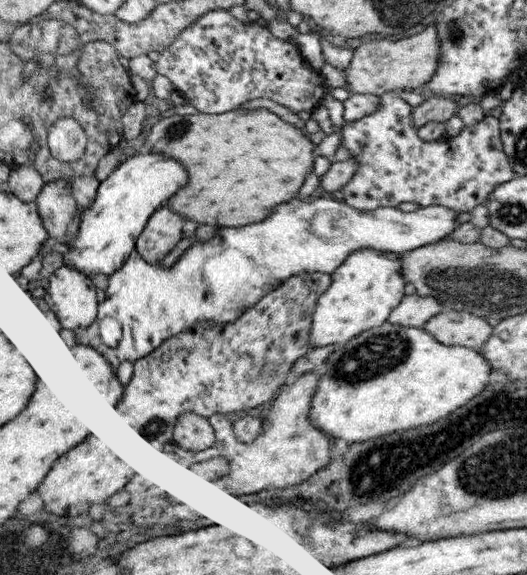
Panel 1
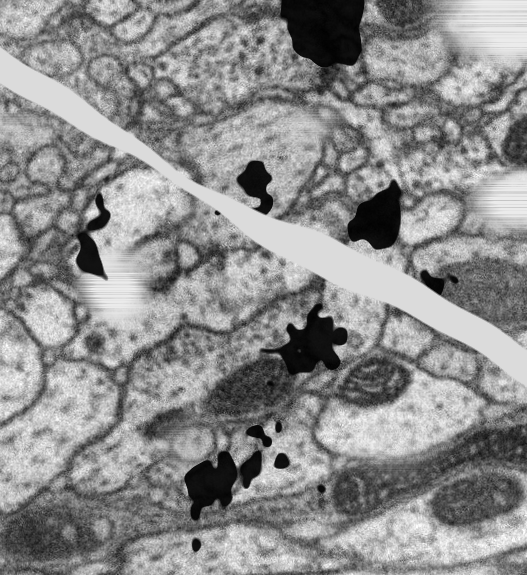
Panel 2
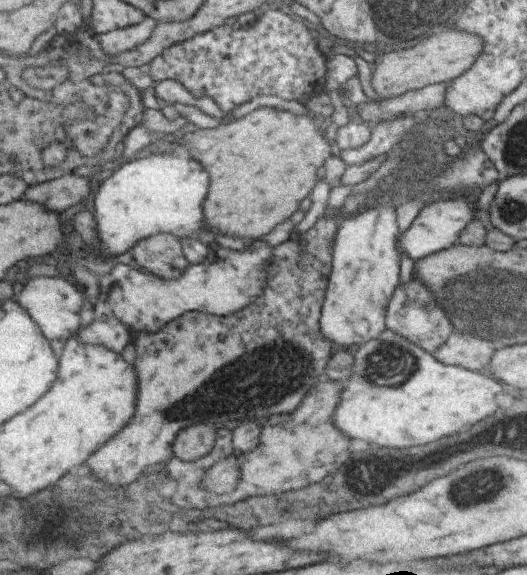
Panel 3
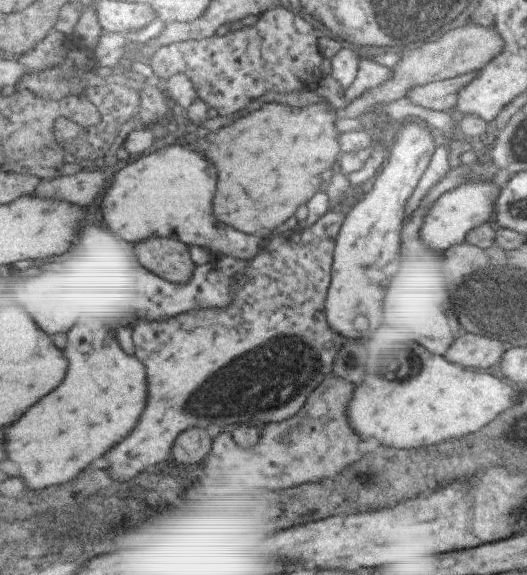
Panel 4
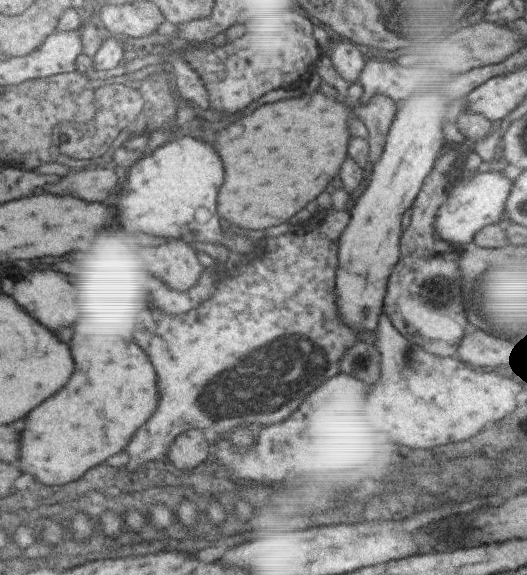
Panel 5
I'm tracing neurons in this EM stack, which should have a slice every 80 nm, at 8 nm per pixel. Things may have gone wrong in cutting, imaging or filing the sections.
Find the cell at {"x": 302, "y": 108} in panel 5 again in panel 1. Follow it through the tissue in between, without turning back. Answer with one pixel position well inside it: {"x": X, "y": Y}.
{"x": 245, "y": 160}

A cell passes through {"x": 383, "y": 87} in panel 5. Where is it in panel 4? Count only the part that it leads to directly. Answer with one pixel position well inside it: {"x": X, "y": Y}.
{"x": 372, "y": 75}

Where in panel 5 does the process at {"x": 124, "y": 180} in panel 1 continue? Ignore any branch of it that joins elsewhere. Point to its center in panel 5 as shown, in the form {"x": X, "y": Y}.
{"x": 174, "y": 192}

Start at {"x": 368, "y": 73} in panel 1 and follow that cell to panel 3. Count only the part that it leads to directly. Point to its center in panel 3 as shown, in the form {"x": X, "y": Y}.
{"x": 444, "y": 56}

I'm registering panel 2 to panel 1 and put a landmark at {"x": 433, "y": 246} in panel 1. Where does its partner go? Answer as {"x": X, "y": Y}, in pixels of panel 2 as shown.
{"x": 428, "y": 241}

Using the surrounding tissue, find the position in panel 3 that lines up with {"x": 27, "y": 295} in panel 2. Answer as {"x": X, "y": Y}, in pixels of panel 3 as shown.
{"x": 33, "y": 286}

